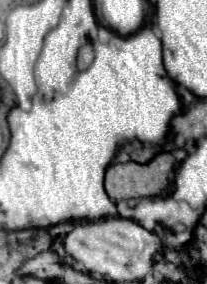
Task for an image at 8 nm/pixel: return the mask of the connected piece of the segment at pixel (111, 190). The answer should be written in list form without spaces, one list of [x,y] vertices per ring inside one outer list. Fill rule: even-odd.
[[[159,153],[149,165],[113,163],[105,175],[105,191],[113,201],[119,201],[119,193],[127,193],[127,199],[165,197],[171,191],[169,173],[173,169],[171,153]]]

